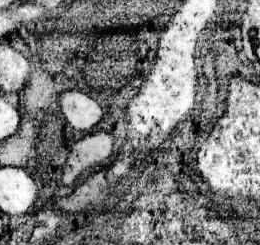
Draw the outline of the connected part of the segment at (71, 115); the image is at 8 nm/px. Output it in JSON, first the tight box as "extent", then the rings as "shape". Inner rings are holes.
{"extent":[58,91,102,131],"shape":[[[64,91],[58,97],[58,107],[62,111],[62,117],[66,119],[66,123],[76,129],[76,131],[92,131],[92,127],[100,121],[102,117],[102,109],[96,103],[96,99],[92,99],[88,93],[82,91]]]}

